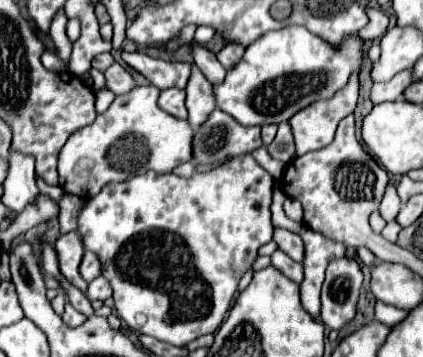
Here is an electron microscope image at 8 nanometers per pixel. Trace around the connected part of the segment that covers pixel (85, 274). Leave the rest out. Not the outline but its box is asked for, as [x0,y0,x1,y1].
[79,251,101,283]

